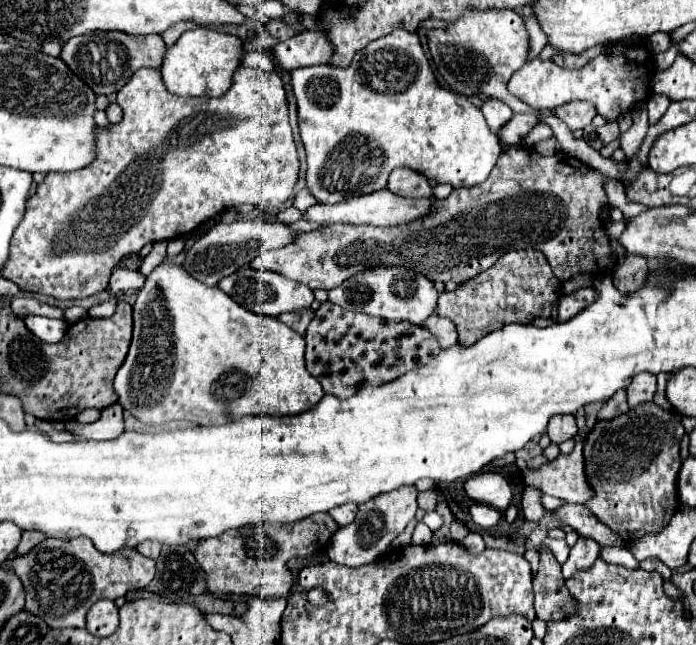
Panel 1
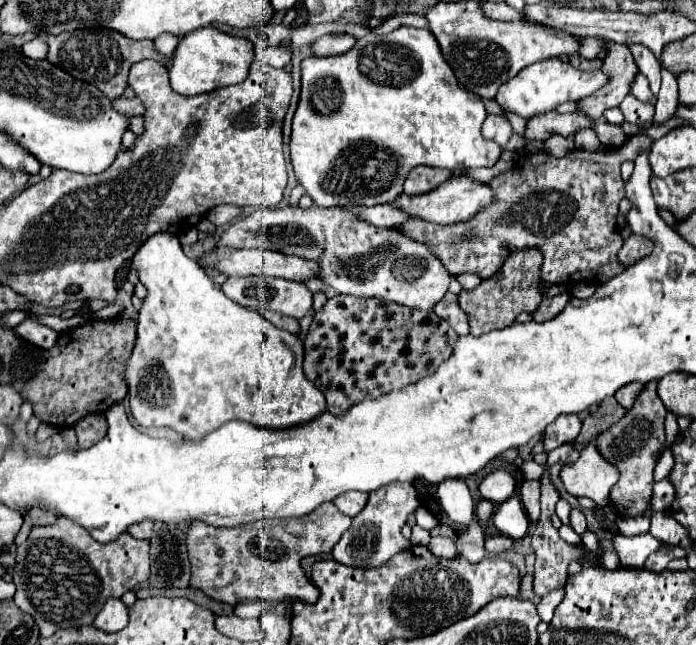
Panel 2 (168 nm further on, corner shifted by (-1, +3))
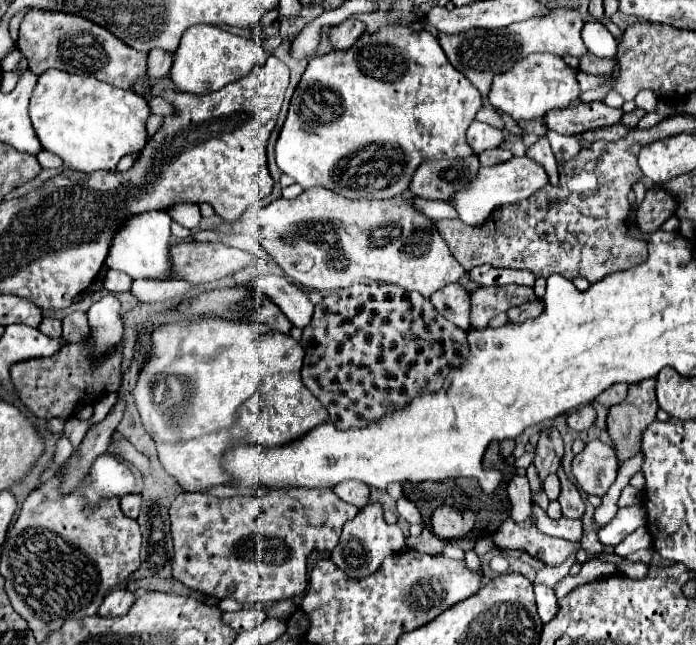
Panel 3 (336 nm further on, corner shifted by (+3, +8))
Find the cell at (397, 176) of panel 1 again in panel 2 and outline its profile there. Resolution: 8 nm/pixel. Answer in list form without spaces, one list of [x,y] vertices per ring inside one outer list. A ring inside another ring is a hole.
[[[417,166],[409,172],[405,180],[405,194],[407,196],[421,196],[431,190],[435,190],[439,184],[451,180],[453,172],[451,170],[441,170],[441,168],[431,168],[431,166]]]

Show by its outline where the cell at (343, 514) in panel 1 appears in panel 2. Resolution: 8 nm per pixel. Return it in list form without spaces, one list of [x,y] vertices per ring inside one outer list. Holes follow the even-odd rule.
[[[347,492],[347,494],[341,494],[339,498],[335,498],[333,502],[335,502],[335,506],[341,510],[341,512],[345,512],[347,516],[357,516],[363,508],[365,508],[365,504],[367,504],[367,494],[363,494],[363,492]]]

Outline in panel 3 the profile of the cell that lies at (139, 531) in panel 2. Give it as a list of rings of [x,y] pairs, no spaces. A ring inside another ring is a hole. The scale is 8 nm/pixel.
[[[141,495],[123,497],[123,501],[121,501],[121,511],[127,517],[131,517],[131,519],[137,519],[139,517],[139,507],[141,507]]]

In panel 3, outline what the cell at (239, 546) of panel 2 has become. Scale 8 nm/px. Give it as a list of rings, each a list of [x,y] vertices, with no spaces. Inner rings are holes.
[[[293,489],[291,493],[267,493],[263,497],[229,497],[229,499],[219,499],[213,495],[205,495],[205,493],[181,493],[175,497],[175,501],[169,507],[169,517],[171,517],[171,533],[173,533],[173,545],[175,545],[175,569],[173,569],[173,577],[179,579],[183,585],[213,595],[217,599],[225,599],[231,597],[239,603],[275,603],[281,599],[293,599],[293,597],[301,597],[307,591],[307,555],[317,549],[317,551],[333,551],[339,543],[339,535],[343,525],[353,519],[357,515],[357,507],[347,505],[345,501],[341,501],[339,497],[335,497],[335,493],[331,489]]]

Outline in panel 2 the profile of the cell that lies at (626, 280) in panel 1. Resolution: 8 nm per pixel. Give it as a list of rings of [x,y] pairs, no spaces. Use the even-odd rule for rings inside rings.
[[[631,234],[631,236],[625,240],[623,248],[619,250],[617,258],[619,258],[619,262],[631,266],[631,264],[635,264],[637,260],[649,256],[651,250],[653,250],[653,242],[651,242],[649,238],[639,236],[639,234]]]

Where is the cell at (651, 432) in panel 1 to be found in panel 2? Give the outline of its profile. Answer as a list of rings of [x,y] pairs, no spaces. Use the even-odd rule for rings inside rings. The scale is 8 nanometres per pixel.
[[[657,382],[645,384],[641,394],[637,396],[633,408],[621,418],[621,422],[613,424],[609,430],[597,436],[597,450],[601,456],[619,468],[619,482],[611,490],[611,504],[621,516],[635,516],[645,512],[647,502],[651,500],[653,490],[653,468],[657,464],[657,454],[665,442],[665,406],[657,396]]]

